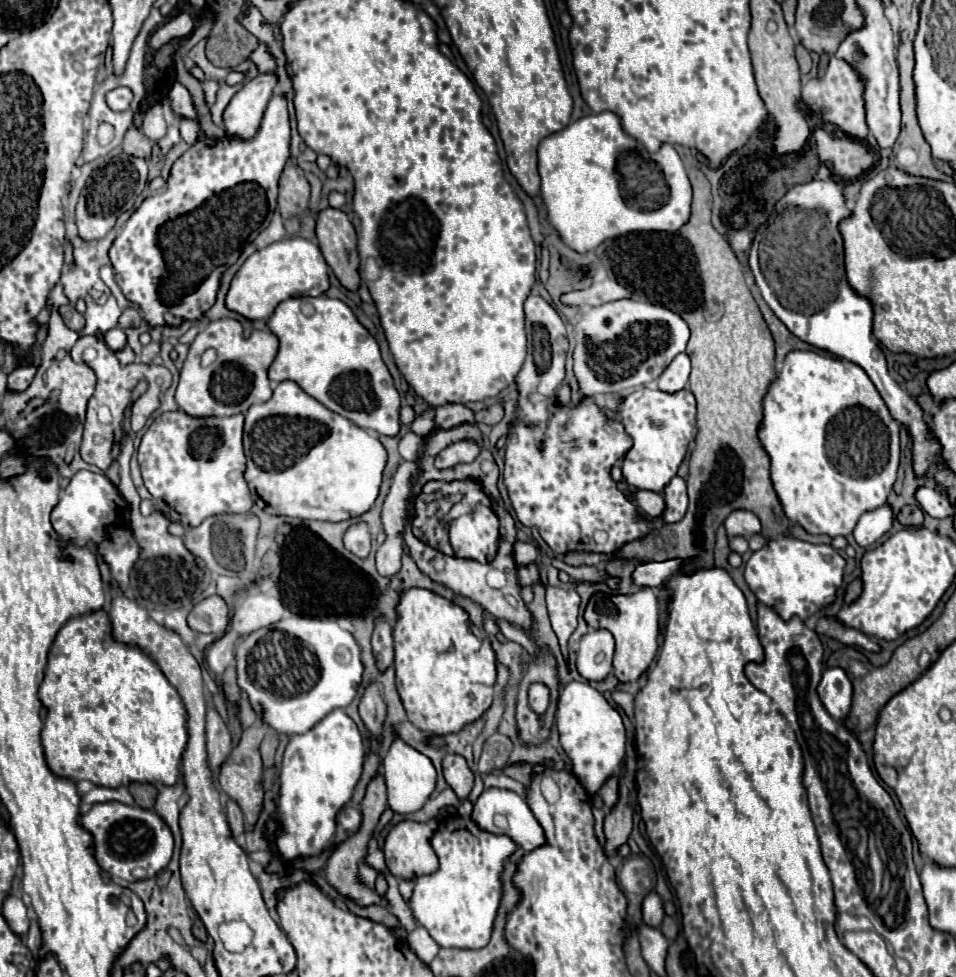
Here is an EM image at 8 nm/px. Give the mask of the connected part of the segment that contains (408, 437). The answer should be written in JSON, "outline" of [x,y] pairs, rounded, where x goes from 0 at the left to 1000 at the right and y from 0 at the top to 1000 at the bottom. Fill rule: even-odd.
{"outline":[[[426,442],[424,446],[419,446],[417,450],[417,465],[428,471],[428,473],[434,473],[434,467],[438,467],[438,454],[440,454],[440,446],[436,446],[434,442]]]}

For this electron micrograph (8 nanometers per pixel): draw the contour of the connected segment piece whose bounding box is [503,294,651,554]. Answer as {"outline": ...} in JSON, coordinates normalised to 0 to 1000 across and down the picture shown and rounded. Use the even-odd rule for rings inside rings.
{"outline":[[[553,301],[549,307],[549,338],[551,338],[551,366],[541,383],[543,393],[543,426],[539,436],[532,440],[530,463],[528,463],[528,497],[545,536],[562,538],[566,551],[583,565],[614,563],[627,567],[639,567],[643,561],[671,551],[681,536],[664,528],[664,518],[652,508],[637,481],[652,469],[652,463],[660,459],[660,448],[652,442],[645,430],[637,430],[618,407],[606,416],[581,416],[583,395],[591,387],[591,364],[593,364],[593,338],[589,325],[572,311],[566,303]]]}

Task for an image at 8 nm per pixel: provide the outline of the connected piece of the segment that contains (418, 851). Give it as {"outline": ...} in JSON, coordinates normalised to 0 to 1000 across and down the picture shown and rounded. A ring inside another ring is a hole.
{"outline":[[[422,839],[415,845],[411,845],[411,850],[407,852],[405,860],[403,860],[403,882],[405,882],[405,890],[413,897],[413,899],[422,899],[422,901],[436,901],[438,897],[447,897],[453,895],[455,888],[459,888],[459,880],[453,872],[451,866],[451,858],[457,850],[457,839],[449,839],[449,841],[430,841],[430,839]]]}

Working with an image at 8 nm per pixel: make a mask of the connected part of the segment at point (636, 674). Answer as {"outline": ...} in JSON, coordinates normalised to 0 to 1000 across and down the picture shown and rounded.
{"outline":[[[679,600],[666,602],[660,608],[631,608],[624,606],[616,612],[610,633],[616,643],[627,645],[633,643],[641,649],[645,663],[643,663],[643,692],[650,698],[668,696],[671,690],[683,680],[689,663],[689,622],[687,622],[687,610],[685,604]]]}

